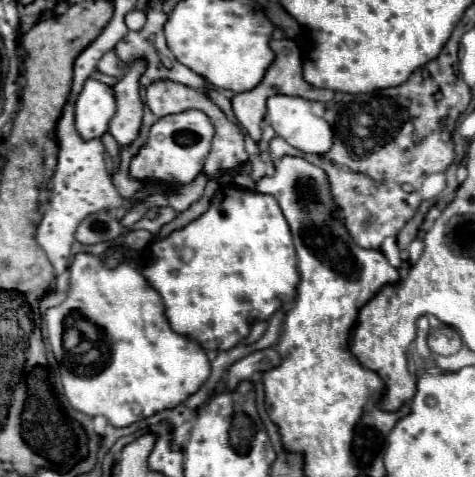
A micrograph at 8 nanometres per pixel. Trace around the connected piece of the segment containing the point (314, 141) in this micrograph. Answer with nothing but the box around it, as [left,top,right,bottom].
[265,95,332,154]

